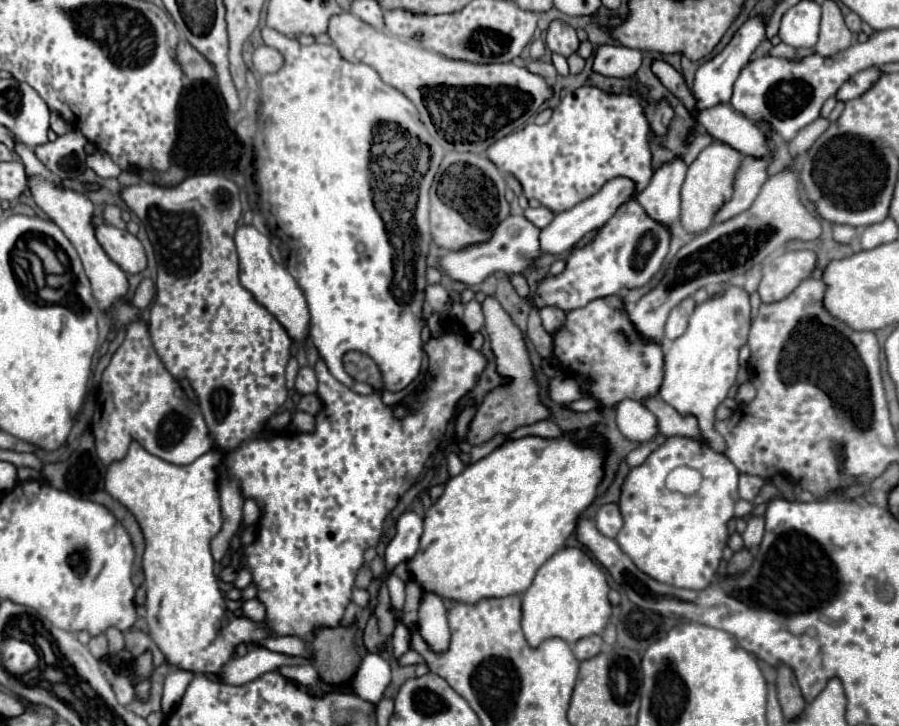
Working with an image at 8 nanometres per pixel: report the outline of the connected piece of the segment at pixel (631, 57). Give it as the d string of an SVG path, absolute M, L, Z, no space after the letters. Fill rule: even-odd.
M603 45L595 51L593 69L609 77L631 77L639 69L641 61L643 55L639 49Z

